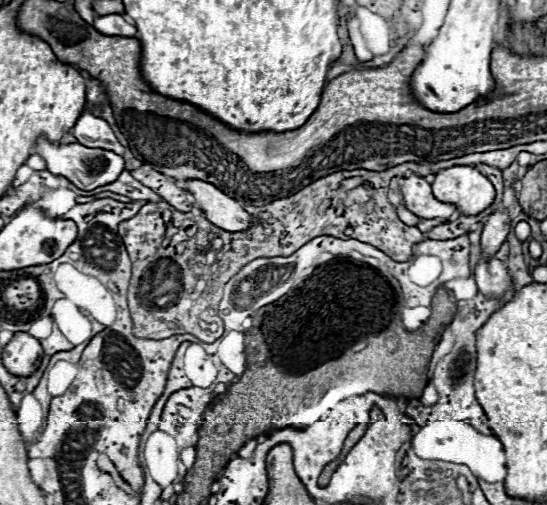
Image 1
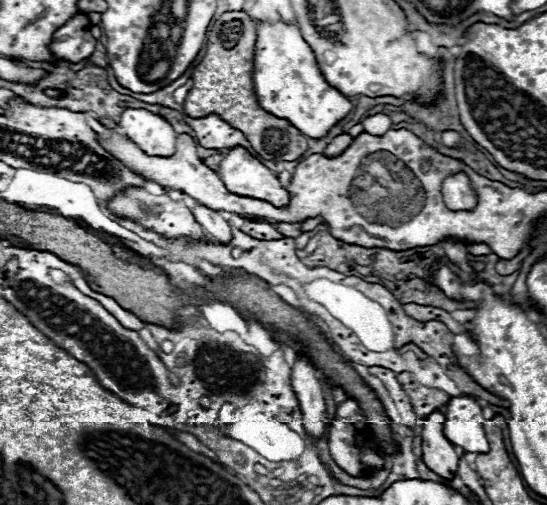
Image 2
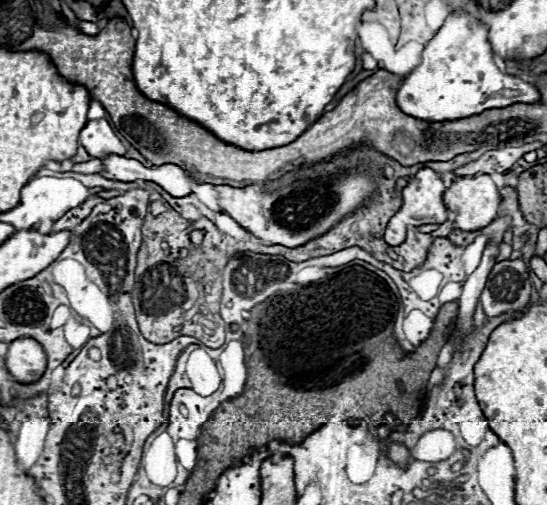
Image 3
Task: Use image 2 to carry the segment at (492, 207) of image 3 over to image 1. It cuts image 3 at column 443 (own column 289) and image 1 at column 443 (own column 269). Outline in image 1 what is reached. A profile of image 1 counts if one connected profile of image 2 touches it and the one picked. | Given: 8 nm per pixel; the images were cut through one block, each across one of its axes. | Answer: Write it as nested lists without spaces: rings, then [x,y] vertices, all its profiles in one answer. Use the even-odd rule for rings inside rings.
[[[472,166],[438,170],[430,186],[440,202],[456,204],[462,214],[478,214],[494,200],[494,186]]]

